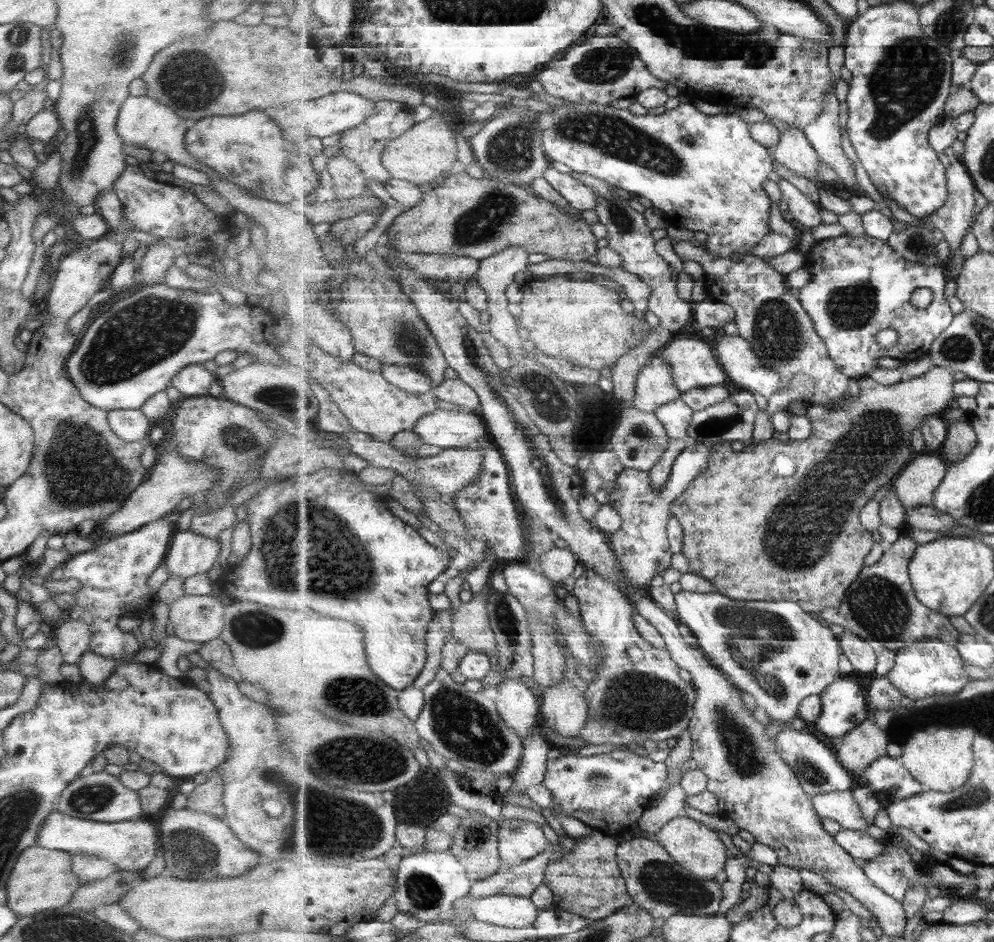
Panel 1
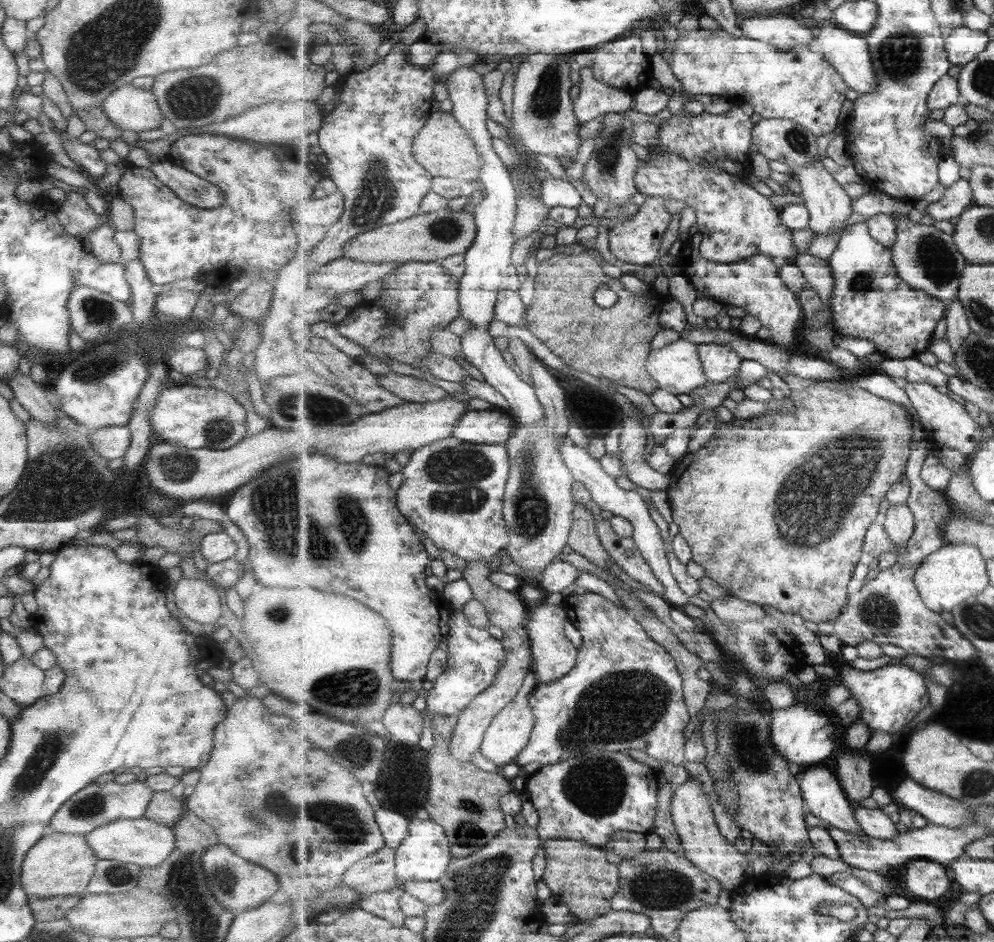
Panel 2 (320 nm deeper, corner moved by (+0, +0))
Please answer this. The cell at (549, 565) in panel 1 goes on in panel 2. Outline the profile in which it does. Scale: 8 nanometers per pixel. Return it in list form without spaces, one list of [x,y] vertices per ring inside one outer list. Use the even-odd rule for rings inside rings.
[[[558,559],[553,561],[543,572],[541,579],[541,589],[548,594],[560,593],[565,595],[570,587],[573,587],[581,572],[573,564]]]

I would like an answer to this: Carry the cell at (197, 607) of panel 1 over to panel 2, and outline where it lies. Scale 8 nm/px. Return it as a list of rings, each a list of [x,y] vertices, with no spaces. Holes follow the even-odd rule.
[[[181,578],[174,584],[176,610],[197,624],[214,624],[221,620],[221,598],[205,580]]]

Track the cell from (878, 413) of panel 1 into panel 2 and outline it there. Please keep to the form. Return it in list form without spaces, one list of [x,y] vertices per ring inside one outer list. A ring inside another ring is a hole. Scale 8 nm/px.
[[[846,379],[851,386],[847,389],[831,389],[820,385],[805,387],[802,390],[790,391],[790,398],[795,405],[793,412],[769,411],[761,416],[750,419],[736,419],[729,423],[721,423],[715,430],[712,439],[695,451],[691,456],[671,463],[673,473],[669,474],[671,480],[667,490],[668,500],[672,509],[674,531],[687,540],[692,548],[692,560],[702,566],[705,575],[716,581],[718,585],[727,590],[728,595],[736,596],[741,600],[758,605],[771,605],[786,616],[799,614],[804,620],[816,624],[828,622],[833,624],[839,618],[850,600],[849,582],[853,578],[853,571],[857,562],[864,561],[866,554],[862,550],[866,541],[867,531],[875,524],[879,514],[881,502],[888,496],[893,484],[903,479],[906,474],[907,464],[913,452],[911,450],[911,434],[913,434],[913,420],[917,416],[871,394],[855,384],[855,379]]]

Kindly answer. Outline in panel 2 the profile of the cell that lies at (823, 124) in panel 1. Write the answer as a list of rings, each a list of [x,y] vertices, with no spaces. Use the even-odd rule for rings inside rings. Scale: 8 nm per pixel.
[[[891,214],[898,222],[897,243],[891,248],[898,275],[917,290],[924,290],[950,306],[958,300],[960,280],[967,266],[964,257],[951,234],[938,230],[933,225],[916,223],[914,214]]]

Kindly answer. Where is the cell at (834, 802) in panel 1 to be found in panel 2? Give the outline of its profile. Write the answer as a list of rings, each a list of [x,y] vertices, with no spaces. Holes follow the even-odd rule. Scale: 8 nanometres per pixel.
[[[855,805],[854,811],[864,833],[881,840],[893,840],[900,835],[896,822],[882,808],[865,808]]]

